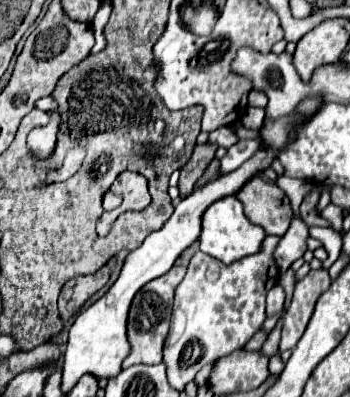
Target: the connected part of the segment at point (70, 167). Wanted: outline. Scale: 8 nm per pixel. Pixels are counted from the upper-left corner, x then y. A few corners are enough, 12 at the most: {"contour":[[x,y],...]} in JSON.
{"contour":[[71,148],[63,168],[47,182],[61,182],[79,170],[85,158],[83,148]]}

